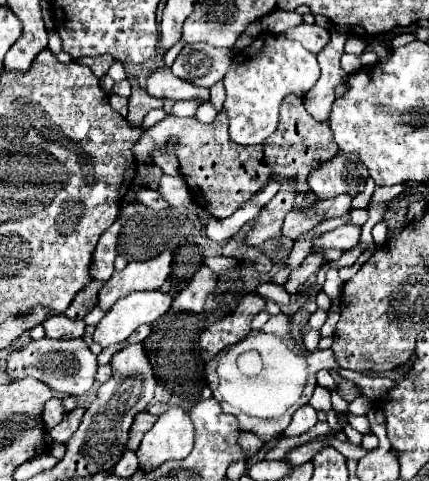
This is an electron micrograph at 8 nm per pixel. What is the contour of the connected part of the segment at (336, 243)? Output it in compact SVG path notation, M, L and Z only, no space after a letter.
M340 226L326 234L312 238L312 248L342 248L350 250L360 240L360 226Z

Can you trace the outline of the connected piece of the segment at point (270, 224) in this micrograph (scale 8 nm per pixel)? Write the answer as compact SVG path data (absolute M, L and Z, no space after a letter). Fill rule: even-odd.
M296 180L282 182L278 194L258 214L256 226L246 236L246 244L262 246L266 240L280 240L282 238L282 220L284 220L286 212L292 208L296 196L298 196Z

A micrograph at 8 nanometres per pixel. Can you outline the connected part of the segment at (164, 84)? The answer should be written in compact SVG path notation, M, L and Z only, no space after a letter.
M160 66L154 72L150 72L146 80L146 92L154 98L170 98L170 100L186 100L186 98L200 98L202 102L208 100L210 92L204 88L196 88L194 84L188 84L180 78L176 78L170 68Z

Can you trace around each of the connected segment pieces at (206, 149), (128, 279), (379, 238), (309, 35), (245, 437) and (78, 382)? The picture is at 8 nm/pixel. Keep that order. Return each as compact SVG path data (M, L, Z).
M288 94L284 98L278 128L256 146L240 146L230 140L226 110L220 110L212 124L202 124L196 118L168 116L148 128L136 142L136 160L148 160L154 146L162 146L168 140L174 142L174 154L180 160L180 172L190 188L192 200L216 218L232 216L246 200L268 184L272 174L280 174L282 180L296 176L300 180L298 192L308 192L308 172L338 154L336 142L328 132L328 122L314 120L304 110L302 98L296 94Z
M162 252L160 256L146 262L128 262L124 270L116 270L108 282L104 282L96 306L100 310L110 310L118 298L124 298L136 290L158 290L170 274L172 252Z
M382 220L372 228L373 241L377 246L382 246L388 240L388 224Z
M304 22L282 32L282 36L290 38L290 40L298 40L312 54L318 54L326 46L326 42L330 40L330 34L326 28L320 28L316 24L304 24Z
M242 432L242 436L240 436L240 446L242 446L250 456L254 456L262 446L266 446L266 442L260 442L252 432Z
M42 338L38 342L28 342L20 350L12 352L6 360L8 366L8 378L10 380L20 380L24 376L32 376L46 386L50 386L54 392L64 392L70 396L82 396L84 392L90 390L94 384L94 374L96 374L96 356L90 352L86 342L82 338L74 340L52 340L52 338Z

